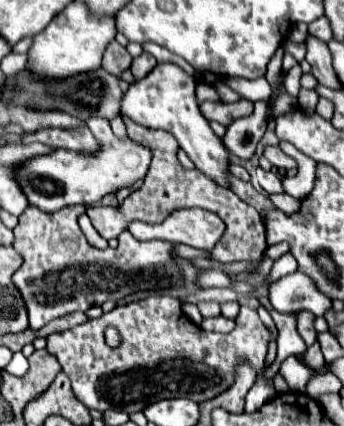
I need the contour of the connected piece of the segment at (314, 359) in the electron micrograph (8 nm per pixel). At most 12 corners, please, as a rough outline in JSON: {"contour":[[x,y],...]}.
{"contour":[[316,341],[298,355],[310,367],[324,365],[320,343]]}

